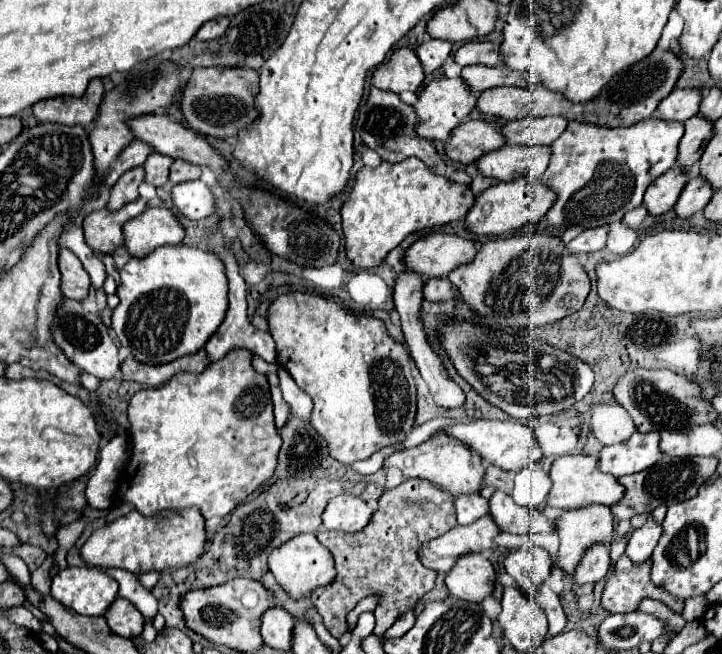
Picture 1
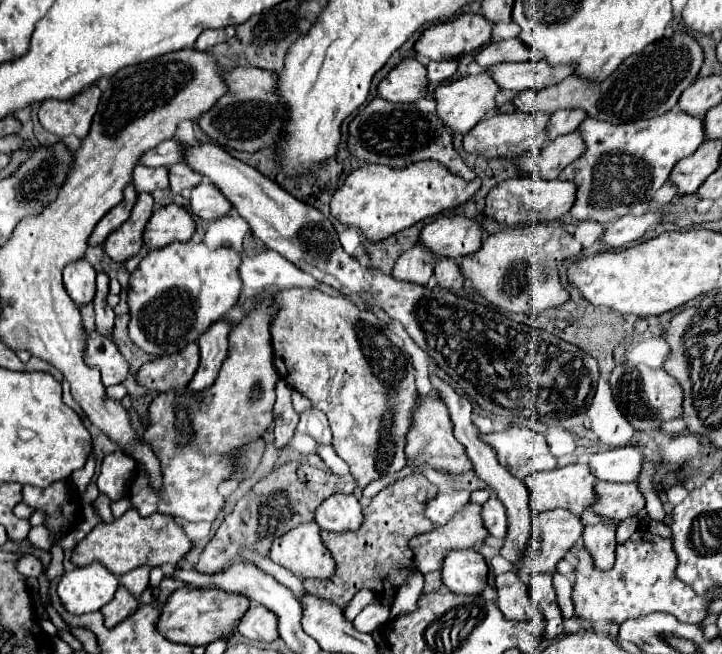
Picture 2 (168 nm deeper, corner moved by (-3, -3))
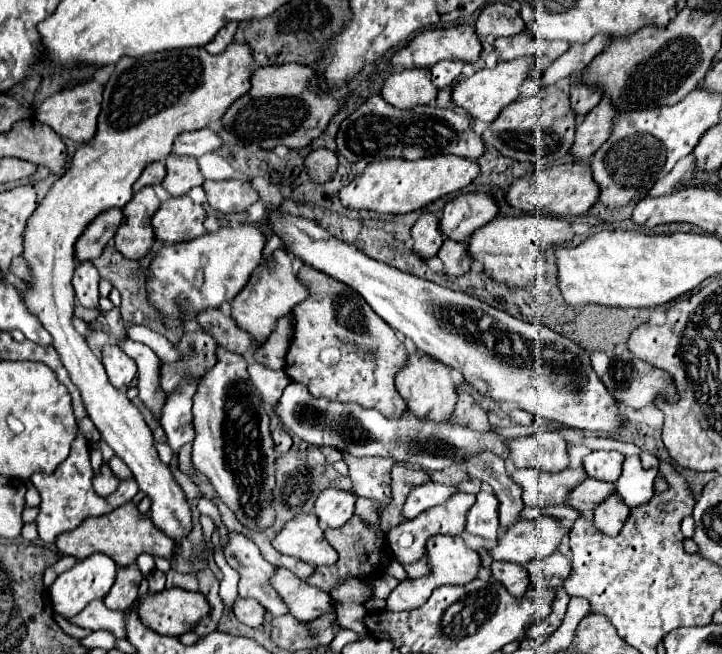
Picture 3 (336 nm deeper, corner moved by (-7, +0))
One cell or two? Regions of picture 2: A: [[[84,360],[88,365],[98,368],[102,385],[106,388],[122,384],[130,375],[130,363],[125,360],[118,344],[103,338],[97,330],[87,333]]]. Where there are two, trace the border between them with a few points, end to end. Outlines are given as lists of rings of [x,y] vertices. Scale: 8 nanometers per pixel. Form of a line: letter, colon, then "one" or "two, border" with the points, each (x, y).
A: one

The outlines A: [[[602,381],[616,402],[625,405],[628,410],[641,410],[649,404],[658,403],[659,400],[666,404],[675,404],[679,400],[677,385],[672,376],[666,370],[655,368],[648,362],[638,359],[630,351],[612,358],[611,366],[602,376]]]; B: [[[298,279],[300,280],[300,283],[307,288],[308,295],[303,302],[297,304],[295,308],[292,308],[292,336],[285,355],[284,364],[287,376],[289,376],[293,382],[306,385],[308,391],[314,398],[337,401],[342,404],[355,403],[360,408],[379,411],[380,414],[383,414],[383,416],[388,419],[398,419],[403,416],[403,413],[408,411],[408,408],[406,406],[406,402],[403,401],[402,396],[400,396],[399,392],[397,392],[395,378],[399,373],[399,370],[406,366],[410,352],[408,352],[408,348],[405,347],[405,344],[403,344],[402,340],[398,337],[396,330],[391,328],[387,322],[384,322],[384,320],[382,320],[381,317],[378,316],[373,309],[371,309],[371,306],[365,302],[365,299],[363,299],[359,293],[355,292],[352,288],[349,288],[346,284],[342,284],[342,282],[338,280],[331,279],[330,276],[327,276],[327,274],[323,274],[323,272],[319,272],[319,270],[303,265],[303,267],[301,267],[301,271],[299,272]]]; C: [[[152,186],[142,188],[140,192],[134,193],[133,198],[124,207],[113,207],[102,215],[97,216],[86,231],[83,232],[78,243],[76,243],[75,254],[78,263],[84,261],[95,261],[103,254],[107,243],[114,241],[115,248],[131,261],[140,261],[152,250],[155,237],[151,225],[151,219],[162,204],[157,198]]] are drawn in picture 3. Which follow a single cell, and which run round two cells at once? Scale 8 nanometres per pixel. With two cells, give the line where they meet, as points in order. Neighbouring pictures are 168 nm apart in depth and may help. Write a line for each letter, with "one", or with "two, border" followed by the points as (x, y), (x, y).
A: one
B: one
C: two, border (122, 207), (123, 219), (112, 240)

